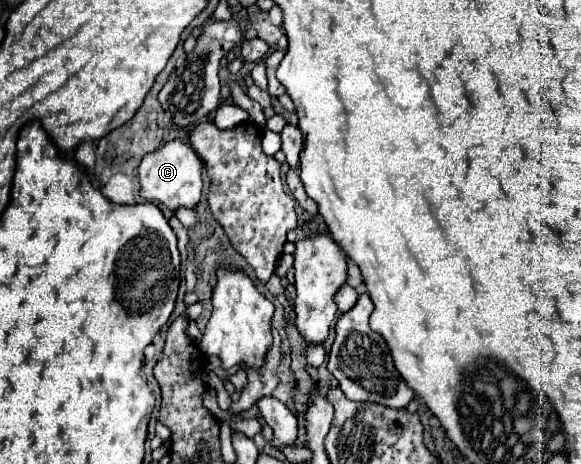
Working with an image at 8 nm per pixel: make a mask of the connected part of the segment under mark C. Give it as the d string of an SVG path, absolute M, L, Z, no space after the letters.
M181 139L169 141L163 147L159 147L157 151L149 153L143 157L141 165L139 165L139 195L145 201L157 201L163 203L167 209L177 211L181 207L195 207L201 199L201 189L203 189L203 181L201 181L201 173L203 173L203 161L199 159L199 155Z

